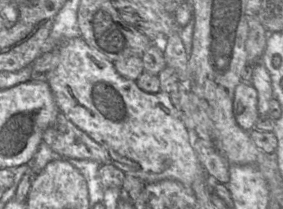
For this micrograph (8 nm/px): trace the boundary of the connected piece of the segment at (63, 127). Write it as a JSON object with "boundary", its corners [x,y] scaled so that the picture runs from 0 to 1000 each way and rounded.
{"boundary":[[[219,541],[155,627],[152,679],[244,756],[339,770],[353,789],[389,780],[382,727]]]}

